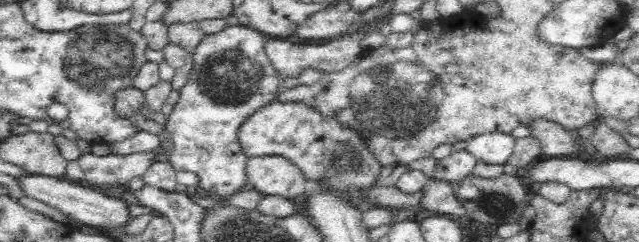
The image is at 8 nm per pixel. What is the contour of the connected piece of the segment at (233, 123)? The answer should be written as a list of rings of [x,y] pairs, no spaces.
[[[234,25],[225,27],[215,34],[204,35],[196,46],[192,55],[192,70],[188,75],[188,82],[181,88],[179,102],[173,114],[167,118],[165,130],[173,134],[173,150],[169,154],[173,169],[189,171],[199,176],[199,188],[205,192],[213,192],[217,196],[233,196],[248,186],[246,180],[247,156],[239,145],[239,128],[251,114],[271,101],[277,101],[279,96],[279,83],[282,82],[278,71],[274,69],[264,50],[263,33],[251,27]]]

